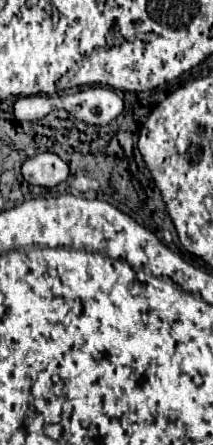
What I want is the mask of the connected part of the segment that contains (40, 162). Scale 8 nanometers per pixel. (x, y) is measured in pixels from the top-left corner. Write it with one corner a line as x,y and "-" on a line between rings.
40,153
22,163
22,175
32,185
54,187
68,177
68,165
54,153

